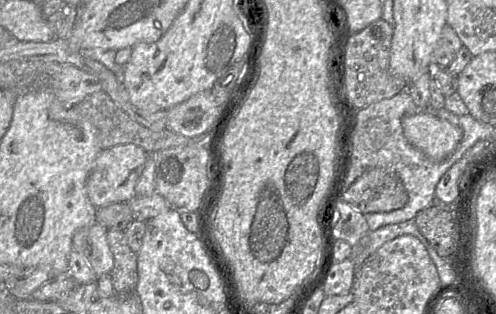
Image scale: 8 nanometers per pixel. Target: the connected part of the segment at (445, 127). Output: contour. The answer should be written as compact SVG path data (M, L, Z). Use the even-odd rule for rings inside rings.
M432 110L405 115L402 128L408 142L435 161L450 156L463 136L461 127L438 117Z

